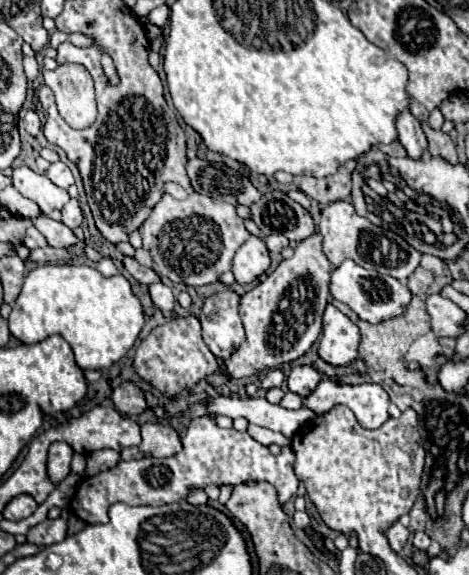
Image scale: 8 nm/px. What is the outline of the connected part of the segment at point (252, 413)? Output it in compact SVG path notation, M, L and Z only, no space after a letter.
M207 396L205 406L215 416L229 416L229 418L243 416L251 424L281 432L287 438L291 438L299 430L299 426L303 426L307 420L315 418L315 412L311 412L305 406L299 410L285 410L277 404L267 402L263 396L259 398L229 398L229 396L209 398Z

